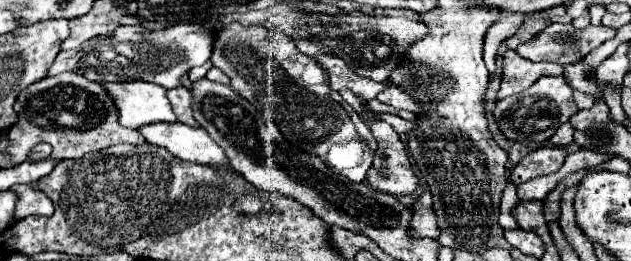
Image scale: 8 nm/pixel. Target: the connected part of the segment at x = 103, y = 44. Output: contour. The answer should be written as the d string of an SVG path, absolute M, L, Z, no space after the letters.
M177 24L163 30L147 30L143 26L119 26L107 36L97 36L83 42L75 50L59 52L47 76L77 72L93 82L131 82L147 80L163 88L175 88L181 76L191 68L205 64L211 58L215 30L209 24Z

